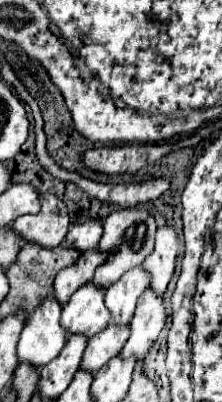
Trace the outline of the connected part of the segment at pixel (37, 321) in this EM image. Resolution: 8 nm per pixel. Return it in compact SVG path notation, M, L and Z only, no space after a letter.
M51 294L33 312L33 316L21 332L21 340L17 346L19 362L29 362L35 370L41 370L61 352L67 336L63 336L59 318L61 306Z

